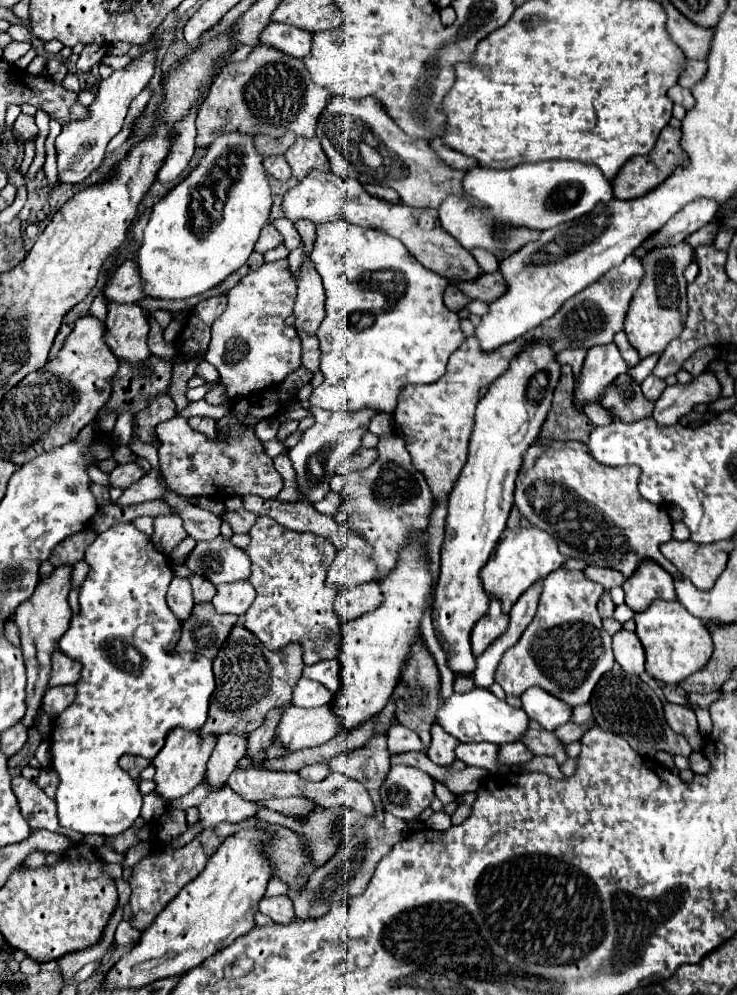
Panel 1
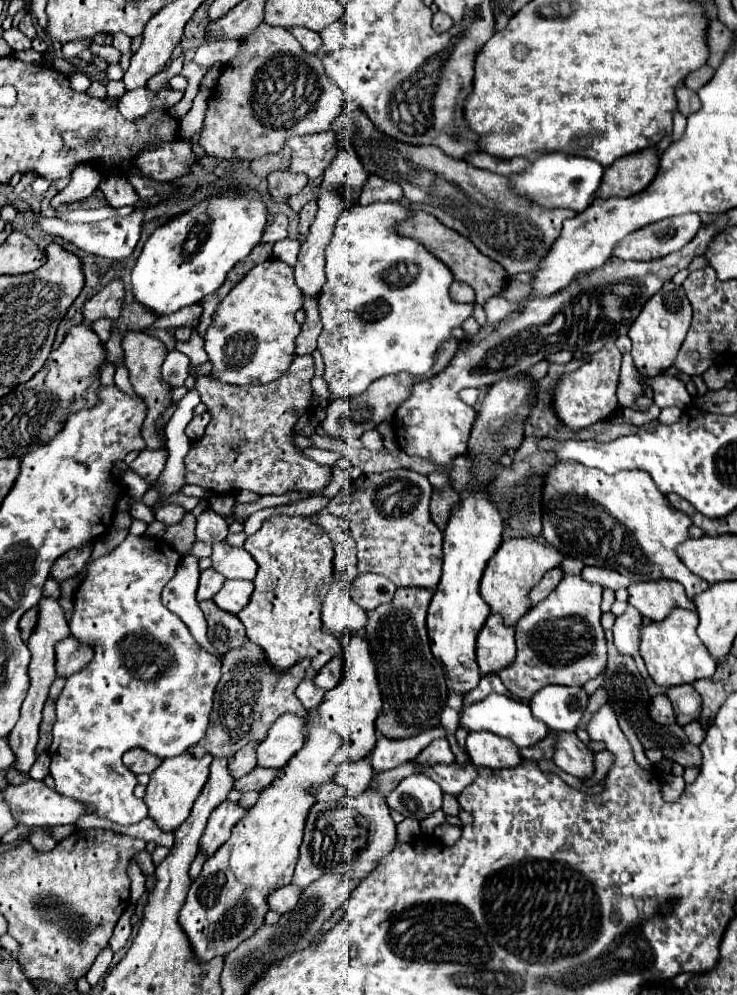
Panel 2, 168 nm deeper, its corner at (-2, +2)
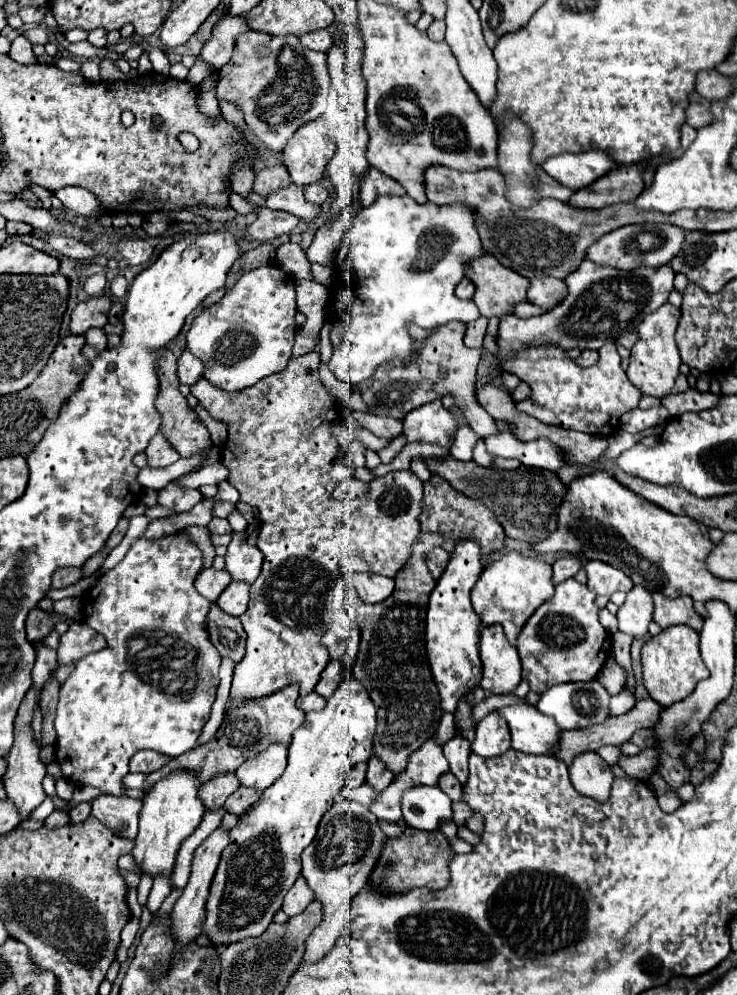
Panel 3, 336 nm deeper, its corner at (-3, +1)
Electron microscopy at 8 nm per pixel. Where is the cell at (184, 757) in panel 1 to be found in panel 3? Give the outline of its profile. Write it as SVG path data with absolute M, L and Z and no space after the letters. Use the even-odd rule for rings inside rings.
M175 771L175 775L167 775L167 779L159 779L151 793L147 791L143 799L143 807L139 813L139 835L135 841L133 857L143 873L159 875L171 873L175 863L175 853L183 839L187 839L203 819L203 803L199 803L199 779L191 775L191 771Z

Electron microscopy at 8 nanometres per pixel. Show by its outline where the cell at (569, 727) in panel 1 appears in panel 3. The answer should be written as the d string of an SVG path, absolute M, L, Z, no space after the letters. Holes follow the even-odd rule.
M611 659L603 667L603 671L599 671L597 679L599 679L599 683L603 683L603 687L609 691L609 695L617 695L617 691L623 689L623 685L625 685L625 671Z

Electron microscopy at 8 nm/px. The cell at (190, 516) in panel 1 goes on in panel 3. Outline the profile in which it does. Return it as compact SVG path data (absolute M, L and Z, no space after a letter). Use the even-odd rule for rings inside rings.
M213 517L213 519L211 519L211 523L209 523L207 527L209 527L209 531L211 531L211 533L215 533L215 535L231 533L231 525L229 525L229 521L227 521L227 519L219 519L219 517Z

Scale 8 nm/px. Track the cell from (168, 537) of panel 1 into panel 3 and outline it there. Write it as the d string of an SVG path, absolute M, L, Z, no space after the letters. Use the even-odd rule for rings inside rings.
M165 487L159 491L159 499L157 503L161 507L171 509L173 513L185 513L189 509L193 509L193 505L197 505L201 501L201 493L197 489L181 489L181 487Z

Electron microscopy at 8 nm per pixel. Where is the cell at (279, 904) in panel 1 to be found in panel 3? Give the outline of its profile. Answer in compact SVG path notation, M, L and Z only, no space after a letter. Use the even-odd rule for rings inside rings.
M299 877L299 879L295 881L295 885L287 891L281 909L283 909L289 917L293 917L293 915L301 913L311 901L313 901L313 891L309 889L307 881L305 881L303 877Z

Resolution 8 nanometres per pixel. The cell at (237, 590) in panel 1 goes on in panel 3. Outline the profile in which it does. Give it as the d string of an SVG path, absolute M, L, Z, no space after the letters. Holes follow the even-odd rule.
M233 581L233 583L219 595L217 605L219 605L225 613L239 617L241 613L245 613L247 601L249 601L249 583Z

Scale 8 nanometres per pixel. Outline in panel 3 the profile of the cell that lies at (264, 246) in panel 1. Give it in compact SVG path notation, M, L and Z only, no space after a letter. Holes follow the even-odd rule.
M257 209L257 221L249 227L249 233L259 241L271 241L275 237L291 233L299 223L299 217L285 213L285 211L273 211L273 209Z

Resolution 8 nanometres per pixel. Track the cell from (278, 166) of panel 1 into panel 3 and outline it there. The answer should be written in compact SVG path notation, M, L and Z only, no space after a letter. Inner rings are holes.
M291 183L289 187L283 187L283 191L273 191L265 199L267 209L283 209L287 213L293 213L303 219L313 219L321 213L319 205L311 205L303 197L303 187Z

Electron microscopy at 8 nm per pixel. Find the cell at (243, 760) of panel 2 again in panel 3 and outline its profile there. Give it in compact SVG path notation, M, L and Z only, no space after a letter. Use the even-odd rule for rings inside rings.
M235 773L219 775L219 779L209 779L199 787L199 797L205 803L205 809L217 809L237 787L239 779L235 779Z

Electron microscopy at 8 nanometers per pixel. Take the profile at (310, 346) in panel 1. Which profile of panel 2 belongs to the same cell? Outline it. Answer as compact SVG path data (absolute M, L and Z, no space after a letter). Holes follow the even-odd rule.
M304 296L304 312L306 312L306 322L302 324L302 330L296 338L296 354L312 354L316 350L316 340L322 332L322 322L318 314L318 298L308 298Z

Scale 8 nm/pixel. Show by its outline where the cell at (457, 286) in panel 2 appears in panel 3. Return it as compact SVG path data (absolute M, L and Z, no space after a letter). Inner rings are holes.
M465 277L465 279L457 285L457 289L455 289L455 295L457 295L459 299L471 299L473 293L475 293L475 285L473 285L467 277Z

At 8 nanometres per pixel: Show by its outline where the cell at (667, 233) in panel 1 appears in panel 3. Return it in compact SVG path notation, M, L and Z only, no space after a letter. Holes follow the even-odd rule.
M641 223L641 225L625 225L619 227L607 235L603 235L601 239L597 239L597 243L593 243L587 249L587 259L595 261L597 265L611 265L617 269L633 269L639 265L647 265L647 267L661 267L667 265L683 247L683 239L687 237L687 231L681 227L675 227L671 223ZM647 235L647 237L645 237ZM639 237L647 239L645 245L639 241Z

